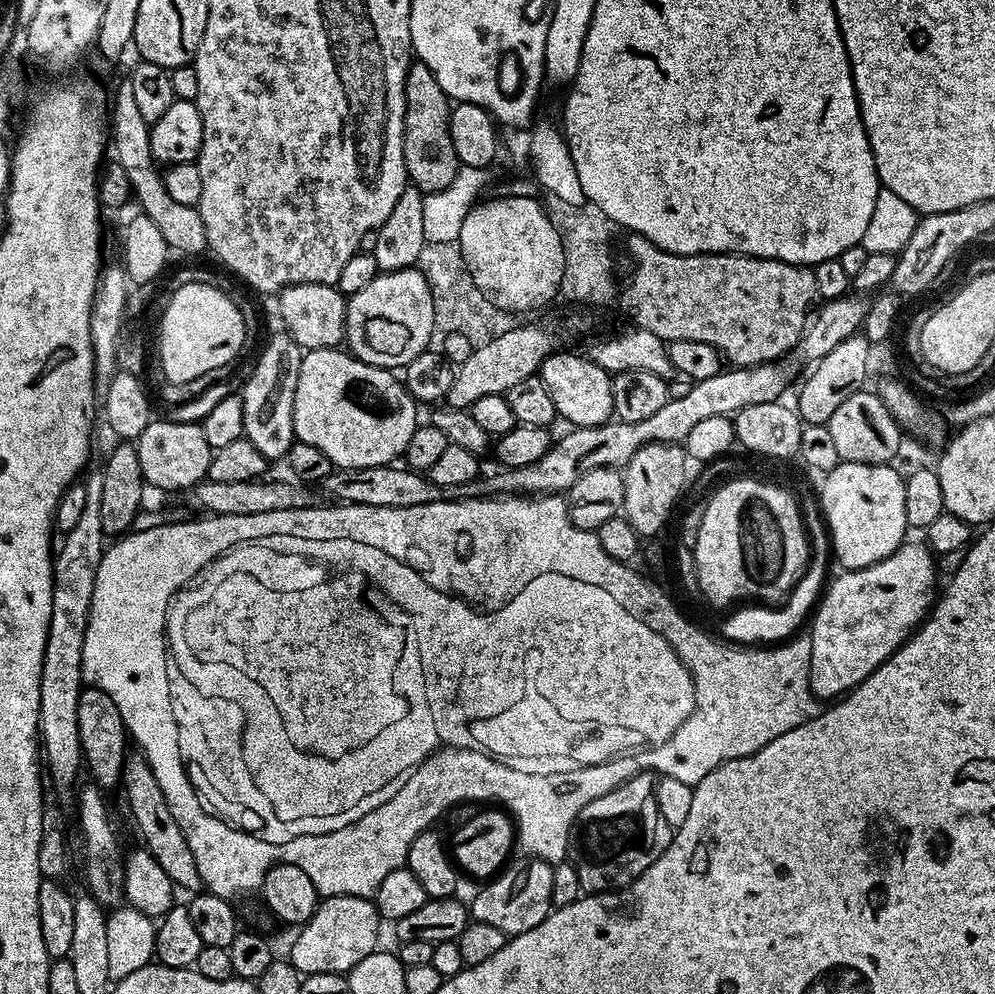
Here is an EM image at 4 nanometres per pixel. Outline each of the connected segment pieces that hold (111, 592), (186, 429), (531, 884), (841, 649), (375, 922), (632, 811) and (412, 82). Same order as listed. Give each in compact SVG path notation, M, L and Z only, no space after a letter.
M209 515L207 518L200 518L204 520L191 520L191 518L185 519L181 523L168 524L162 526L154 526L152 530L142 530L141 532L129 531L127 534L122 535L115 541L113 546L105 547L104 557L102 562L98 566L98 578L94 578L94 594L90 598L90 618L86 622L86 638L82 642L82 674L84 675L85 685L102 690L109 698L114 702L114 706L118 706L118 714L122 714L124 719L124 727L128 729L131 739L136 740L139 747L144 753L144 757L150 762L150 766L156 764L156 754L154 754L154 736L152 736L152 728L148 728L148 698L152 702L154 696L166 696L166 686L162 686L162 692L154 688L154 692L150 690L148 692L148 684L166 684L164 672L164 646L161 639L161 629L163 628L164 620L164 608L165 600L168 600L169 593L172 593L172 589L176 588L176 584L180 584L180 580L186 580L188 576L192 576L192 572L196 572L196 568L200 568L200 564L204 564L204 560L208 560L208 556L216 556L216 552L220 552L220 548L228 548L228 544L236 543L240 540L251 539L252 536L246 536L248 530L240 530L240 526L248 526L250 522L240 522L240 516L238 516L238 522L236 522L236 516L234 516L234 522L226 522L226 516L213 516Z
M154 418L134 441L141 462L145 485L164 492L181 493L207 477L214 449L206 442L206 434L199 423L180 423L171 418Z
M535 858L513 859L473 900L470 900L470 916L475 922L498 926L505 937L511 938L526 930L534 930L553 911L550 892L554 887L553 865L547 860Z
M905 542L885 560L879 560L869 568L841 571L841 576L832 585L827 585L810 620L810 690L816 695L817 701L835 701L841 694L847 694L858 687L866 677L874 674L874 670L883 666L886 658L893 656L908 641L908 637L931 613L938 596L937 557L923 543L920 544Z
M332 895L321 899L315 914L301 925L288 959L301 975L346 974L379 947L382 917L373 899L358 895Z
M645 770L619 784L614 790L594 799L583 808L572 825L567 859L578 870L584 892L599 894L627 889L664 853L672 840L673 829L658 814L657 777Z
M419 62L408 65L406 74L406 114L404 115L404 165L411 187L425 194L446 190L453 182L461 162L450 142L450 114L453 105L430 74L430 66Z

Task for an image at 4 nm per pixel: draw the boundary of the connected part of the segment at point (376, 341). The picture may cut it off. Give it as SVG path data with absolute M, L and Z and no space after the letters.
M416 266L397 272L380 272L370 286L347 297L346 303L344 339L347 351L370 366L403 369L425 352L431 345L428 343L432 340L432 332L437 331L432 291Z

